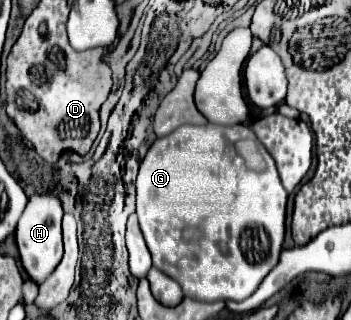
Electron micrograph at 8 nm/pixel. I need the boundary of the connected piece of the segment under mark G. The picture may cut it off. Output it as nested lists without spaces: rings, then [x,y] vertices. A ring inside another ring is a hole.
[[[206,123],[206,125],[182,125],[182,127],[178,127],[170,135],[160,137],[160,139],[156,139],[152,143],[152,147],[146,153],[146,157],[142,159],[140,173],[138,173],[138,179],[136,179],[136,213],[138,213],[138,219],[140,219],[140,229],[144,233],[146,245],[150,249],[150,253],[152,253],[154,267],[160,269],[162,273],[166,273],[168,277],[172,277],[174,281],[178,281],[186,297],[198,299],[198,301],[220,301],[220,299],[222,301],[226,301],[226,299],[242,301],[242,299],[250,297],[256,291],[256,287],[262,283],[262,279],[278,263],[278,257],[280,257],[282,237],[284,237],[284,231],[282,231],[282,207],[286,207],[286,199],[288,199],[288,193],[286,193],[286,189],[280,183],[274,159],[270,157],[270,153],[264,149],[264,145],[258,141],[254,131],[246,123],[244,125],[234,125],[234,127],[212,125],[212,123]],[[234,145],[258,145],[258,157],[262,161],[260,167],[258,169],[250,169],[246,165],[246,159],[236,151]]]

